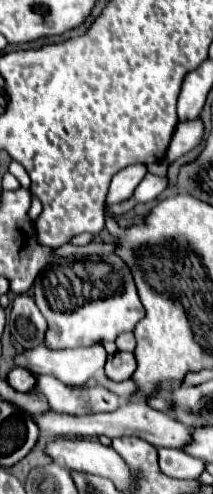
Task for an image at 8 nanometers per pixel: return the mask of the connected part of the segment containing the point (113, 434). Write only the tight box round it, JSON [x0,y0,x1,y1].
[32,400,190,448]

